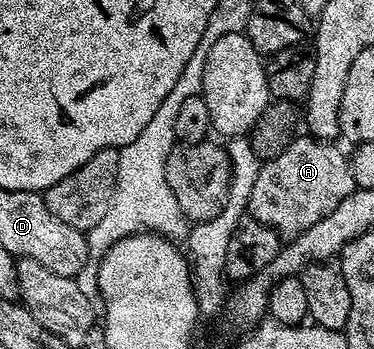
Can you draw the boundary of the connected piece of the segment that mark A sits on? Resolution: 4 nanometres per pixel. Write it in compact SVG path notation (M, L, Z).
M297 136L286 152L267 159L261 165L246 210L251 217L291 240L330 216L334 208L338 208L338 204L342 204L342 200L356 189L347 153L343 154L331 141Z

